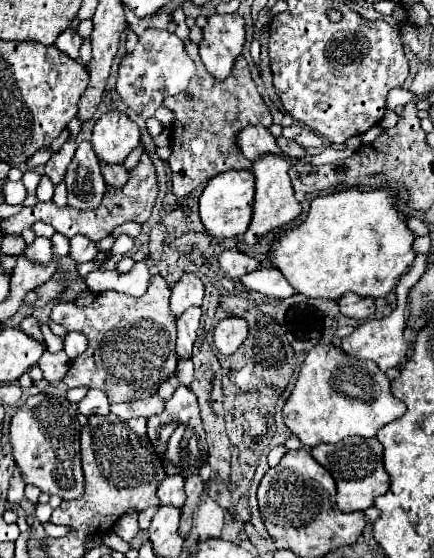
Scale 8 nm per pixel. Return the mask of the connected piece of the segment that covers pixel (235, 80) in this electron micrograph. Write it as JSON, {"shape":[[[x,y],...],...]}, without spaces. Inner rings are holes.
{"shape":[[[189,43],[185,49],[195,61],[197,73],[183,93],[175,97],[167,97],[163,101],[165,107],[175,111],[175,121],[171,125],[173,153],[169,157],[169,167],[171,167],[173,193],[177,197],[185,197],[201,183],[209,181],[219,173],[231,169],[251,169],[253,163],[243,157],[237,145],[237,135],[247,125],[261,124],[263,127],[269,127],[273,123],[271,113],[263,103],[255,81],[251,79],[251,71],[245,57],[237,57],[229,77],[225,81],[219,81],[205,69],[195,43]]]}

